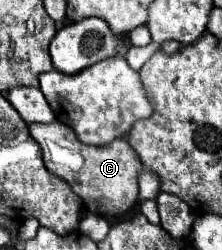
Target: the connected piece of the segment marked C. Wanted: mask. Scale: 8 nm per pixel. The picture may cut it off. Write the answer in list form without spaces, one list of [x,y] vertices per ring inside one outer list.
[[[60,120],[50,124],[30,124],[30,136],[40,144],[44,152],[44,164],[48,172],[66,180],[70,188],[84,200],[90,212],[100,212],[108,216],[124,214],[138,200],[138,174],[142,164],[134,152],[134,148],[124,140],[116,138],[106,146],[88,146],[82,144],[74,130]]]

